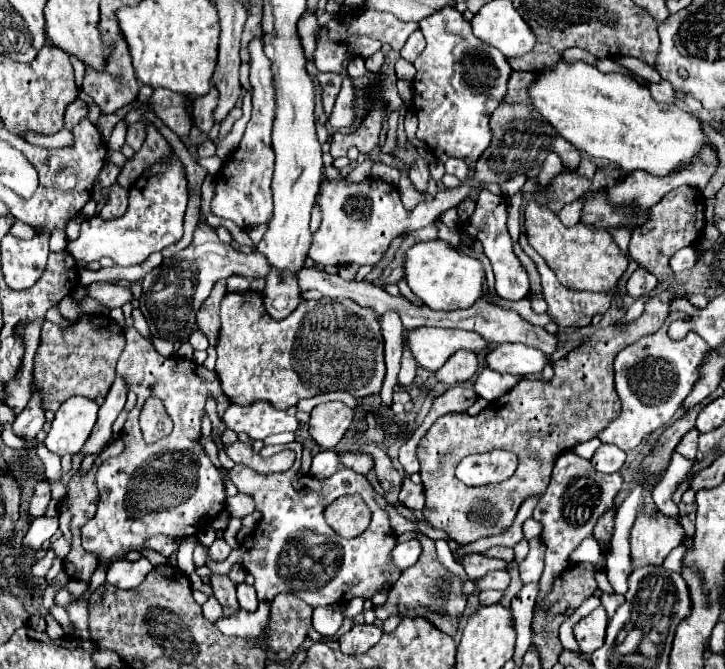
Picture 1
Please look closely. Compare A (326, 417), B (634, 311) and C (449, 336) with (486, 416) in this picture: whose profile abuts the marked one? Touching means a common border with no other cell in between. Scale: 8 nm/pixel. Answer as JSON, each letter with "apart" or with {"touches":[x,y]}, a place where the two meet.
{"A":"apart","B":{"touches":[638,316]},"C":"apart"}

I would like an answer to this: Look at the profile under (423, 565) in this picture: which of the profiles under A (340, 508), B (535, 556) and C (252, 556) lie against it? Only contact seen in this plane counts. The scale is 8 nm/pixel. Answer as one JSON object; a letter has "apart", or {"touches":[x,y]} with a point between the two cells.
{"A":"apart","B":"apart","C":{"touches":[397,579]}}

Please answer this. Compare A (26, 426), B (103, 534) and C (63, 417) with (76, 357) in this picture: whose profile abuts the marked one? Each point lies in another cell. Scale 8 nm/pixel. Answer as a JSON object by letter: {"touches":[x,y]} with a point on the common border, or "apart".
{"A":{"touches":[42,397]},"B":{"touches":[122,350]},"C":{"touches":[74,395]}}

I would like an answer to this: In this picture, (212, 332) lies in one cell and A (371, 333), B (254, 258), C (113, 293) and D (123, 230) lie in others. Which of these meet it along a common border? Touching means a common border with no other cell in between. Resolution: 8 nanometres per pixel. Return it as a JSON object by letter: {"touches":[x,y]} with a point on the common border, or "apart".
{"A":{"touches":[219,319]},"B":{"touches":[205,299]},"C":"apart","D":"apart"}

